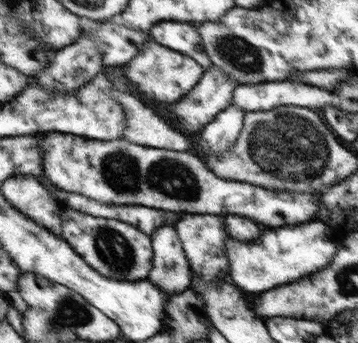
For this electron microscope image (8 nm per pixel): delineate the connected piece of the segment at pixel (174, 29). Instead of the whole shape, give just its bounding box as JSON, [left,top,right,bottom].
[149,21,213,70]

